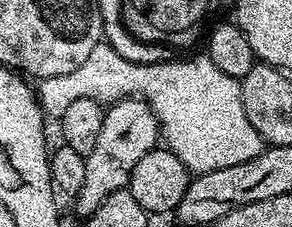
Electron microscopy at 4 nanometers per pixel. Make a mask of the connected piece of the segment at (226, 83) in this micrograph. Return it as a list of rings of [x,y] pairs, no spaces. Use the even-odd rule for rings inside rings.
[[[101,41],[94,49],[90,49],[90,57],[86,57],[86,61],[82,61],[82,65],[78,65],[78,69],[70,69],[70,73],[62,73],[58,77],[50,77],[49,79],[41,79],[38,83],[38,98],[40,101],[40,109],[44,112],[49,120],[58,121],[62,117],[62,113],[66,113],[66,109],[73,101],[79,99],[93,99],[105,105],[111,105],[120,99],[138,98],[143,99],[148,104],[148,108],[156,114],[156,121],[160,125],[160,134],[167,150],[172,151],[178,161],[182,161],[182,165],[186,165],[189,172],[203,173],[205,171],[213,171],[214,169],[222,169],[230,165],[238,165],[242,161],[250,161],[250,157],[258,157],[260,152],[264,150],[266,144],[261,139],[260,134],[254,129],[254,125],[250,125],[250,117],[246,117],[246,109],[242,105],[242,93],[240,92],[240,80],[230,77],[227,73],[222,73],[222,69],[216,68],[214,61],[210,61],[207,54],[200,53],[193,59],[180,59],[177,63],[173,61],[165,61],[162,63],[135,63],[134,61],[126,61],[126,57],[122,57],[111,47],[108,42]]]

